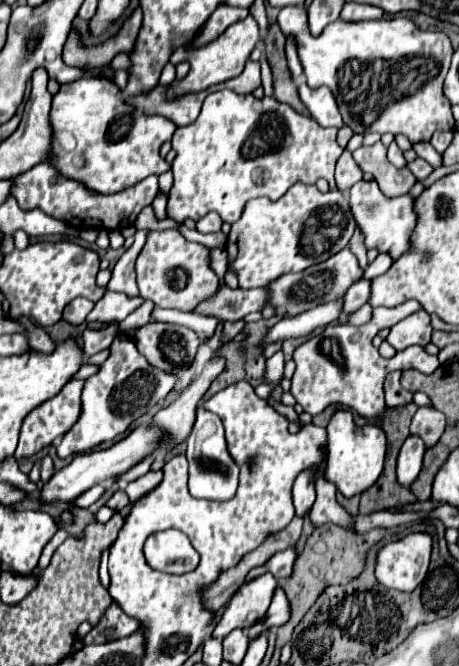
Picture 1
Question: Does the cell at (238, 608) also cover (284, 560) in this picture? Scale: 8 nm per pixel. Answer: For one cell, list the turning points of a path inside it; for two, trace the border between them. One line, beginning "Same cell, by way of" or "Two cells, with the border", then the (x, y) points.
Two cells, with the border (245, 582), (251, 581), (252, 579), (258, 578), (259, 576), (262, 576), (266, 573), (270, 573), (270, 575), (273, 575), (278, 581)

